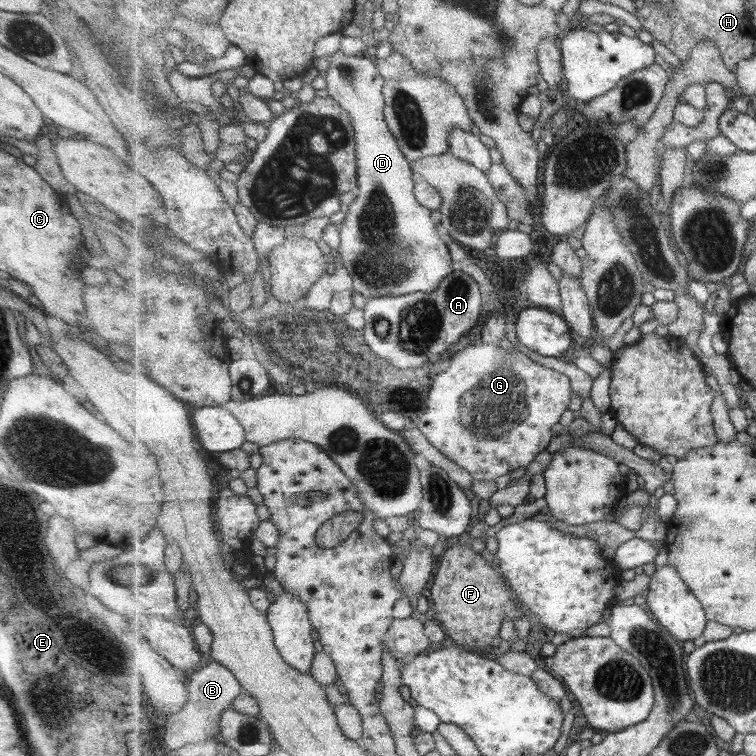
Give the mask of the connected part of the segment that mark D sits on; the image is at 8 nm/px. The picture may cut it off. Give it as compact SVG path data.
M337 52L329 56L329 70L325 72L328 96L333 97L347 112L350 112L356 132L357 156L359 165L358 197L348 207L348 215L341 228L341 263L353 280L353 289L366 299L381 296L401 296L416 292L433 292L453 273L457 266L451 261L451 252L439 236L438 225L431 218L431 209L425 208L415 198L414 172L412 163L403 156L398 140L386 122L386 97L383 89L386 77L380 72L376 61L360 54L349 56Z

